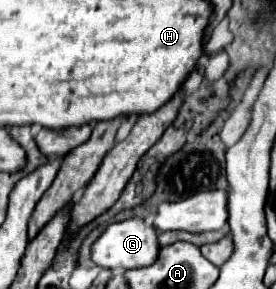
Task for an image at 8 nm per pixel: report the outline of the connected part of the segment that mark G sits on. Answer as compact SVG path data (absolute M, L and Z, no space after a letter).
M138 217L112 223L92 245L92 261L106 269L120 269L120 267L136 269L136 267L152 265L152 261L156 261L156 253L160 253L160 245L156 245L156 237L158 231Z

